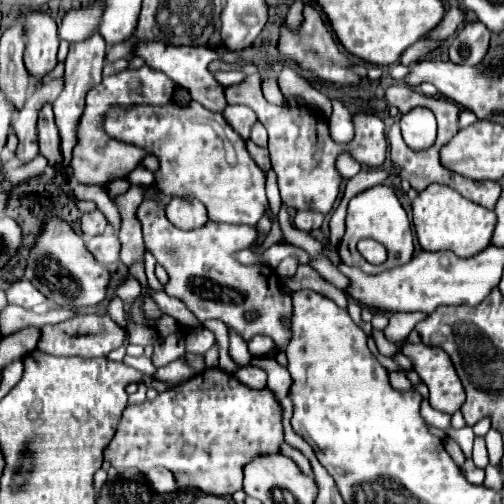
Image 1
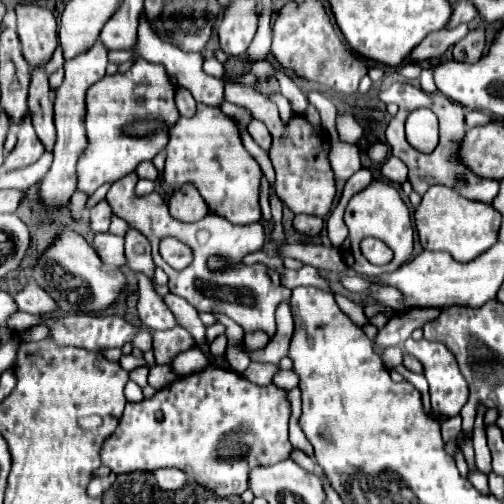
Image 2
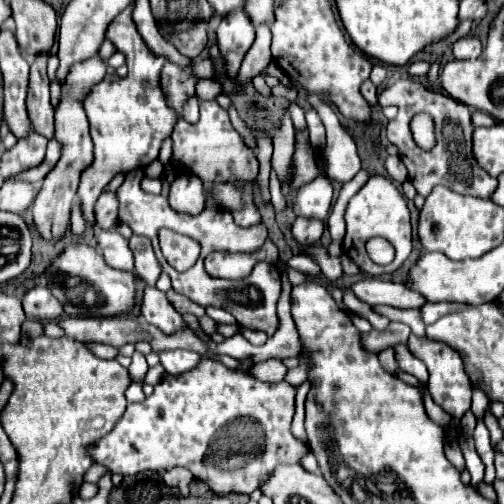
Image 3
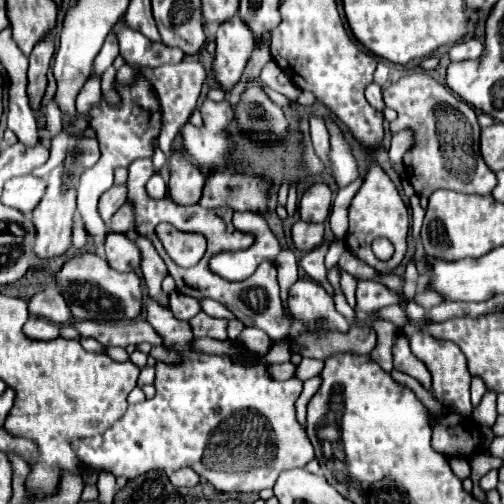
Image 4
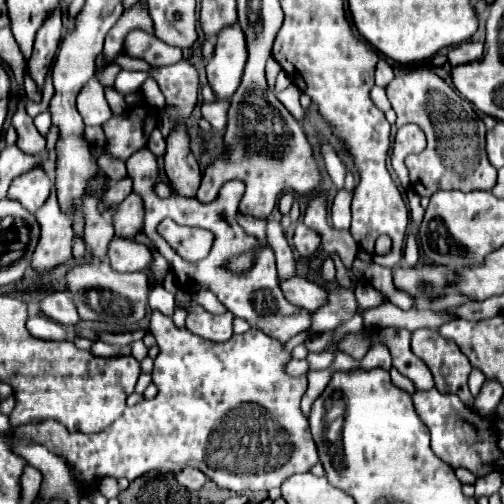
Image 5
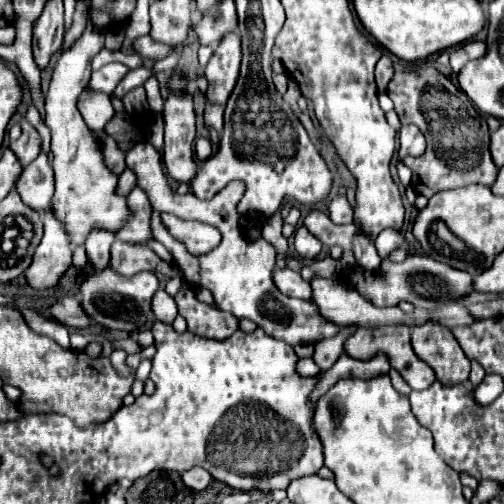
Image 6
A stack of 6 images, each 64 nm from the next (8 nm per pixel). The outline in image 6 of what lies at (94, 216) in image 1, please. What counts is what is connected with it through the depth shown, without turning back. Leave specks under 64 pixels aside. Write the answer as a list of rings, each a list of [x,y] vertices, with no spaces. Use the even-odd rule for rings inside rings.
[[[126,168],[120,178],[118,178],[118,186],[116,186],[116,192],[120,192],[120,196],[126,196],[130,194],[130,190],[136,186],[136,176]]]

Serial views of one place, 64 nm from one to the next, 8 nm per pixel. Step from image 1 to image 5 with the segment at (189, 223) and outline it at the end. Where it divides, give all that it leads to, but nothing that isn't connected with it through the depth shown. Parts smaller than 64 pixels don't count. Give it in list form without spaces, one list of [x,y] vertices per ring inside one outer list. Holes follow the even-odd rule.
[[[180,124],[166,140],[164,170],[176,194],[184,198],[196,198],[196,192],[202,182],[202,172],[194,154],[190,152],[184,124]]]

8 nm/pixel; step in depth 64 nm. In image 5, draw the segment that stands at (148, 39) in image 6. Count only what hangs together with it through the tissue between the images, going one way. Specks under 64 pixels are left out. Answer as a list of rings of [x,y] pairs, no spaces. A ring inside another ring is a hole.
[[[130,32],[124,38],[124,54],[132,58],[146,60],[150,66],[162,64],[176,64],[182,60],[182,50],[164,44],[162,40],[150,34],[136,34]]]

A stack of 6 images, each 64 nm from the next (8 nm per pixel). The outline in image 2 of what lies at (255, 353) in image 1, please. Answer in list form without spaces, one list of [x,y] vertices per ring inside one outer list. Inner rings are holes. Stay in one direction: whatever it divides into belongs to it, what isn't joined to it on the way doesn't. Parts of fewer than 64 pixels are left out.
[[[262,330],[247,332],[244,338],[244,342],[246,342],[252,350],[265,348],[269,340],[270,338],[268,335],[265,332],[262,332]]]

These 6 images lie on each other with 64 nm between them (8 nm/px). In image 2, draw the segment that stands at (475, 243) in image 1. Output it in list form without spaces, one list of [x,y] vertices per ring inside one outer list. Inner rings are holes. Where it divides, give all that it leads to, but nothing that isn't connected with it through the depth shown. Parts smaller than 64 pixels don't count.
[[[448,186],[428,188],[428,192],[422,196],[420,206],[414,212],[414,218],[420,244],[426,250],[446,250],[460,262],[474,260],[492,244],[496,244],[500,228],[500,212],[496,212],[488,204],[472,202]]]

